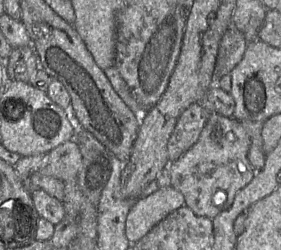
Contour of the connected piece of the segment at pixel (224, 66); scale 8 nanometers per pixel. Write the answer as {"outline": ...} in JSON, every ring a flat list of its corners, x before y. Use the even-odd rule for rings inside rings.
{"outline":[[229,27,219,43,214,66,214,81,231,73,242,60,246,47,247,41,243,34,235,27]]}

